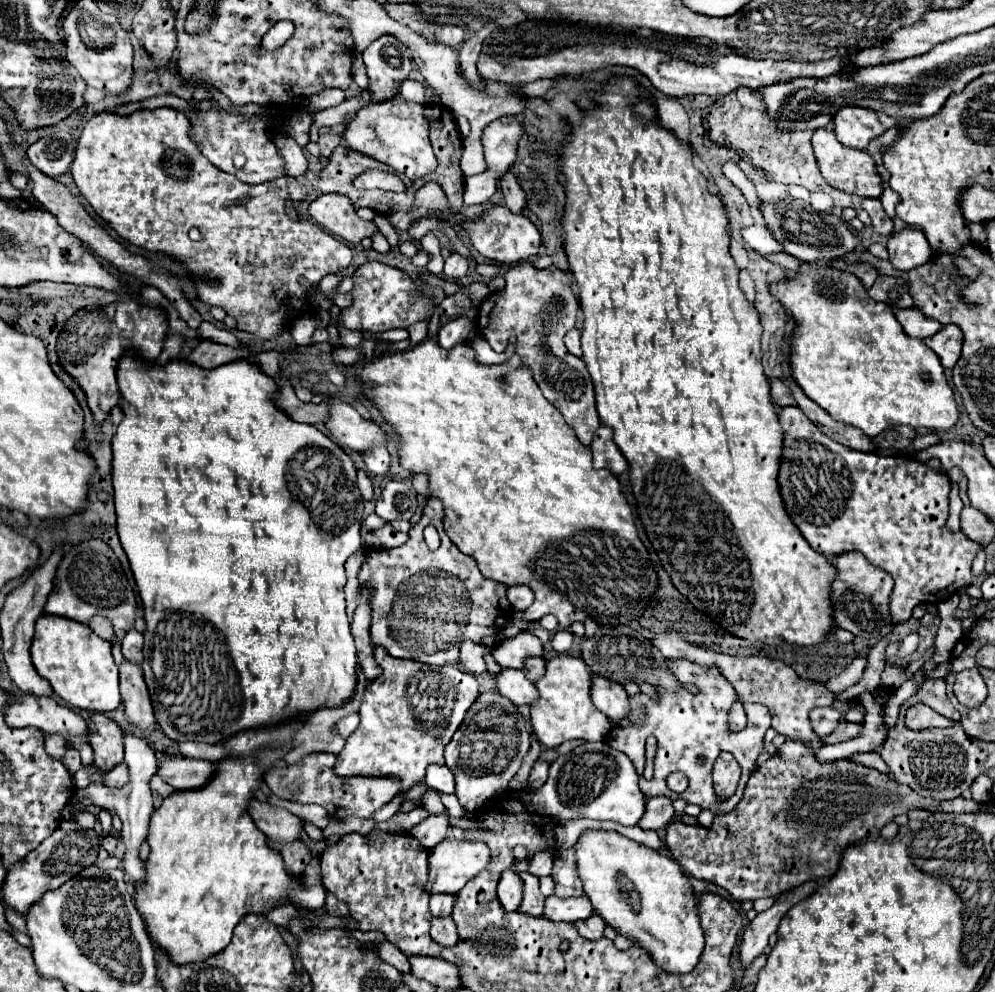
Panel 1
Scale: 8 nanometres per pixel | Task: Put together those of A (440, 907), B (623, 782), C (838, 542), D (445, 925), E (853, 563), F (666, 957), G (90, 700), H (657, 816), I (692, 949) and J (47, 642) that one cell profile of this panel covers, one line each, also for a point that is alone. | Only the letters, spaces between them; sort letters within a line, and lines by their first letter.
A
B
C
D
E
F I
G J
H

